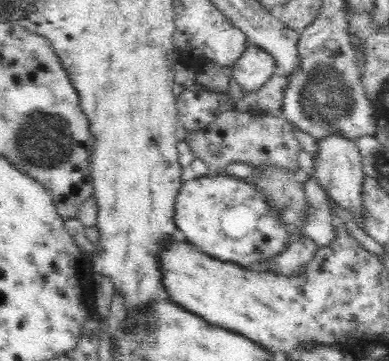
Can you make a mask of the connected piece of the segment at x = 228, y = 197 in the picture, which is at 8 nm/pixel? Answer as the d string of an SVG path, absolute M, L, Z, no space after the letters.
M212 172L204 177L181 181L175 206L173 216L175 226L184 234L185 240L202 252L220 260L242 264L246 268L254 267L258 262L286 249L287 232L275 221L265 198L262 198L244 179Z

